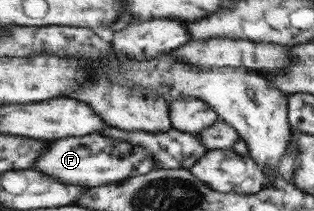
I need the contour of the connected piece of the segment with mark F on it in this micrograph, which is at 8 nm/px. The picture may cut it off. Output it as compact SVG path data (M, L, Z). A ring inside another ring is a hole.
M101 134L49 142L45 154L33 164L33 170L41 170L49 176L55 176L59 182L77 184L77 186L105 186L105 182L112 185L139 175L149 174L153 169L157 168L150 150L130 142L109 140L108 136L105 138L105 135L101 136Z

